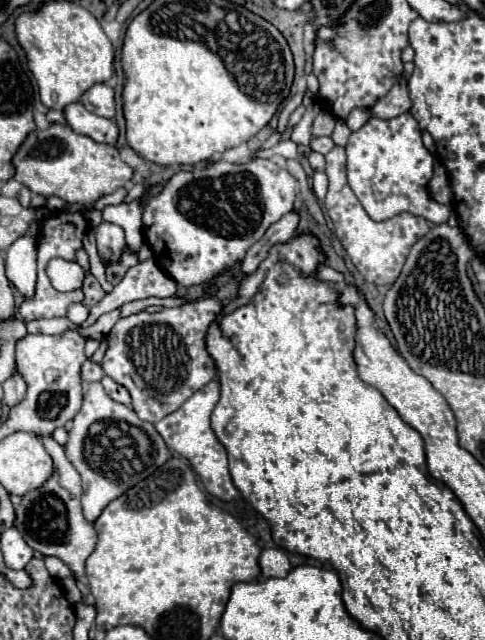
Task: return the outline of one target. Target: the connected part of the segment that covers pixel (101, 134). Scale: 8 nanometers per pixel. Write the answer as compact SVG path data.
M81 103L67 105L63 113L65 113L67 123L71 125L71 129L75 133L87 135L97 143L107 143L107 145L115 145L117 143L119 127L115 125L115 121L99 117L95 113L89 113Z

